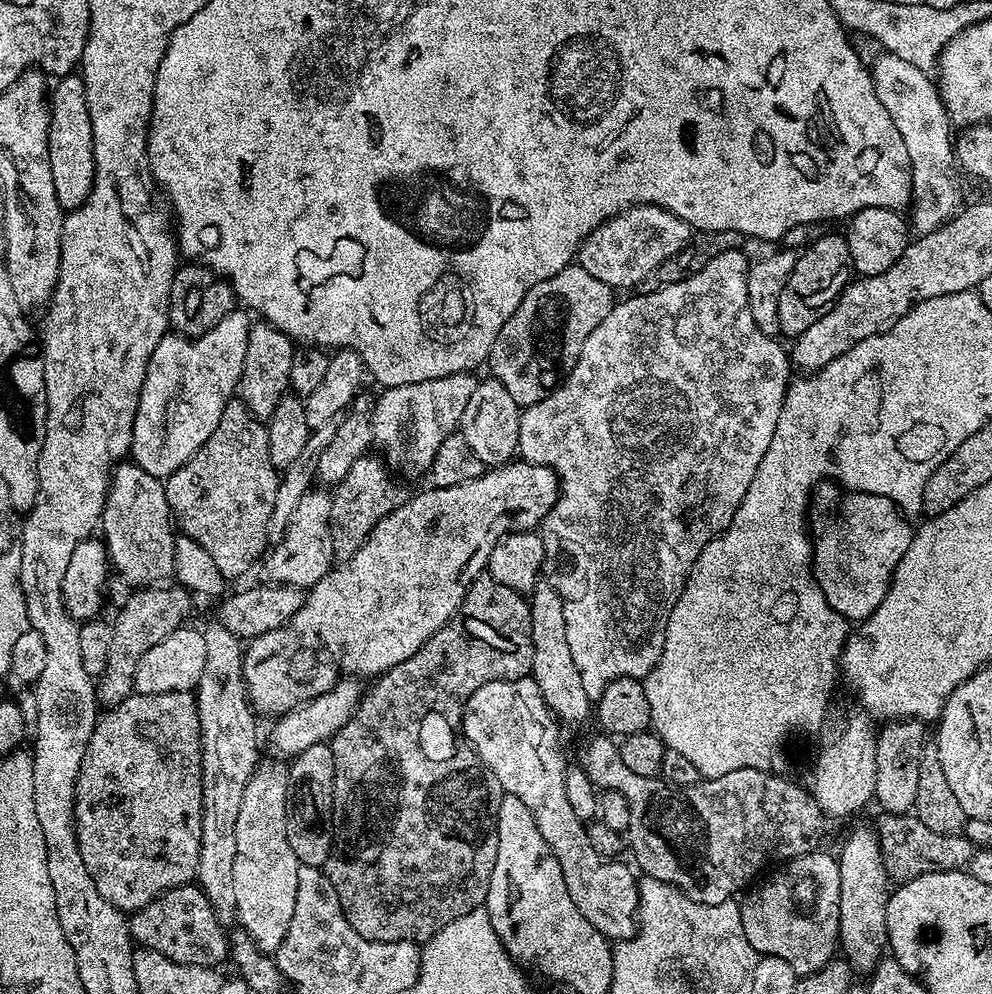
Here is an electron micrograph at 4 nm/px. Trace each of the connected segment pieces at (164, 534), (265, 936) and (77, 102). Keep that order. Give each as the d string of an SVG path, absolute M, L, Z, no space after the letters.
M135 462L117 464L111 473L108 497L104 503L102 532L103 528L102 540L111 567L116 567L130 583L136 584L132 586L156 586L175 573L177 533L161 477L146 474L146 470L139 468Z
M264 764L246 782L235 827L235 917L243 931L256 941L261 952L274 954L290 930L294 902L298 898L300 859L286 838L288 764Z
M79 74L61 76L50 92L50 126L48 127L48 153L50 154L50 175L54 177L54 194L58 194L60 207L71 210L82 206L94 186L94 130L90 126L90 106L86 106L86 86Z

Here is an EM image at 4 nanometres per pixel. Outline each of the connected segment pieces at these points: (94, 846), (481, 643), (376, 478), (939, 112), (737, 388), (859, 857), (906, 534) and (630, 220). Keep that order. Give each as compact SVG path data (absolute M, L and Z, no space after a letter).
M163 692L162 694L133 694L125 700L113 703L108 713L101 715L92 731L76 783L76 837L78 850L82 850L82 862L98 886L98 894L125 914L146 907L163 892L169 892L183 884L193 883L199 870L200 839L202 838L202 778L200 777L200 723L196 709L196 697L192 692Z
M482 574L472 582L459 610L435 632L421 648L406 662L398 662L390 670L380 673L371 681L372 689L365 691L351 718L330 739L334 754L334 802L332 803L332 822L337 837L344 839L344 844L333 843L328 860L322 869L330 878L334 890L338 894L338 902L346 914L346 922L362 934L367 940L378 942L398 942L414 940L426 942L442 930L454 918L462 914L470 914L470 910L481 907L487 901L490 890L490 874L494 874L494 862L498 858L498 806L505 792L494 778L491 770L480 761L480 756L472 745L462 742L461 728L464 718L464 707L471 698L472 692L478 690L491 680L518 680L522 676L532 675L534 662L534 642L530 614L532 605L521 593L510 590L510 586L502 586L490 575Z
M369 454L358 458L331 493L330 534L332 550L340 560L349 560L366 542L370 530L395 510L398 504L408 499L410 492L402 485L392 485L393 473L386 467L379 455Z
M884 52L876 61L871 61L870 71L874 90L878 94L878 102L886 106L886 114L890 114L894 127L898 129L898 134L902 134L902 142L906 142L906 154L912 163L911 227L920 228L916 230L921 233L938 230L960 211L962 201L960 201L960 192L956 189L957 173L955 171L952 173L948 169L954 164L954 125L940 97L937 81L929 73L918 70L918 66L910 66L910 62L894 55L893 52Z
M738 248L726 250L718 254L718 258L710 258L698 274L687 276L682 282L662 284L651 292L632 294L636 296L621 304L620 301L613 303L610 314L606 314L598 330L582 342L582 354L578 354L578 362L574 362L570 374L549 396L542 398L542 402L534 402L520 413L519 459L528 464L546 466L560 477L560 496L538 531L544 537L545 545L557 544L562 551L572 555L572 572L576 577L569 584L559 585L560 596L564 599L562 614L566 614L566 639L574 657L574 666L578 666L582 687L594 702L600 699L602 690L614 682L614 678L643 678L652 673L658 658L662 658L666 626L688 581L688 571L704 547L730 526L742 498L746 498L746 490L750 490L750 482L754 482L754 474L758 474L762 454L770 450L770 438L774 438L774 426L778 426L778 414L782 414L788 393L790 356L777 337L767 336L758 330L758 322L754 322L754 314L750 314L746 290L750 260L744 254Z
M871 827L854 829L845 838L840 854L838 853L838 861L841 872L838 948L853 970L868 974L880 963L888 948L886 906L890 895L890 881L875 831Z
M865 492L843 493L845 496L836 504L833 512L820 516L811 521L810 528L814 533L812 540L812 575L816 577L822 594L826 594L826 602L838 614L842 614L849 622L865 620L878 606L882 606L882 598L886 598L888 584L892 581L894 570L898 562L902 562L902 554L910 550L910 542L914 531L909 517L897 508L890 498L878 494L866 494Z
M636 204L624 212L619 212L602 226L598 226L584 239L580 245L578 263L586 270L586 274L594 274L594 278L606 282L614 290L635 289L655 268L662 266L666 258L678 254L678 250L682 250L682 246L686 246L686 242L692 239L693 235L692 227L685 220L679 220L670 209L660 208L657 204Z

